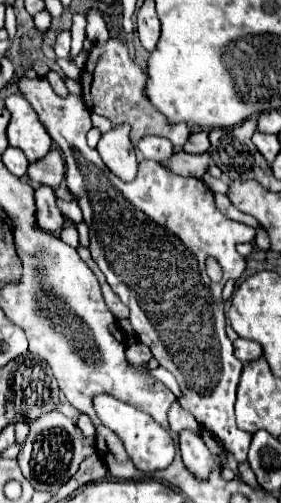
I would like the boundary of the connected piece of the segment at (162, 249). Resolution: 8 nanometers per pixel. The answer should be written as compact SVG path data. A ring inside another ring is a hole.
M21 77L17 81L17 87L39 115L39 121L51 135L53 143L63 153L67 169L65 185L71 197L77 199L83 211L83 219L89 225L91 257L105 273L107 283L117 293L117 297L131 309L129 323L137 339L151 349L161 367L175 375L181 387L181 397L177 399L177 403L187 409L199 423L203 423L223 443L223 449L231 451L239 463L247 461L251 433L237 429L233 413L235 391L243 363L233 357L233 345L225 335L221 289L227 279L239 279L245 271L245 257L241 257L235 247L241 241L253 241L255 229L225 217L215 207L213 193L201 179L175 175L155 161L141 161L135 181L123 183L103 165L99 153L85 141L85 135L91 129L91 119L87 105L83 105L83 97L59 97L45 77ZM207 257L217 259L223 269L223 281L215 283L209 279L205 271Z

